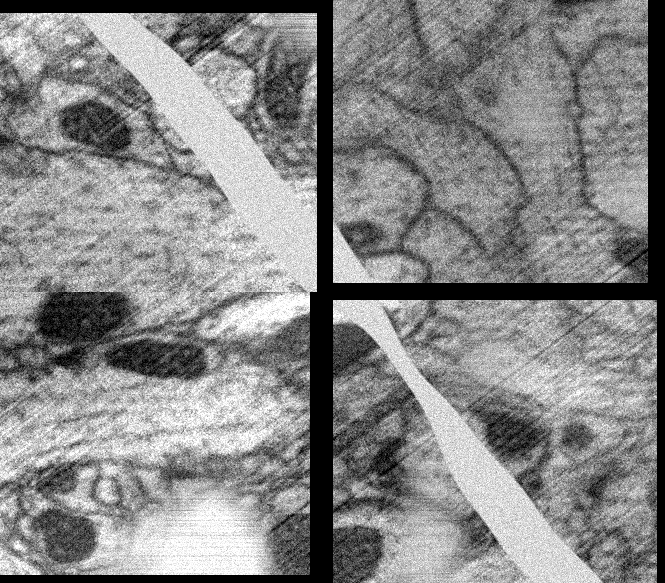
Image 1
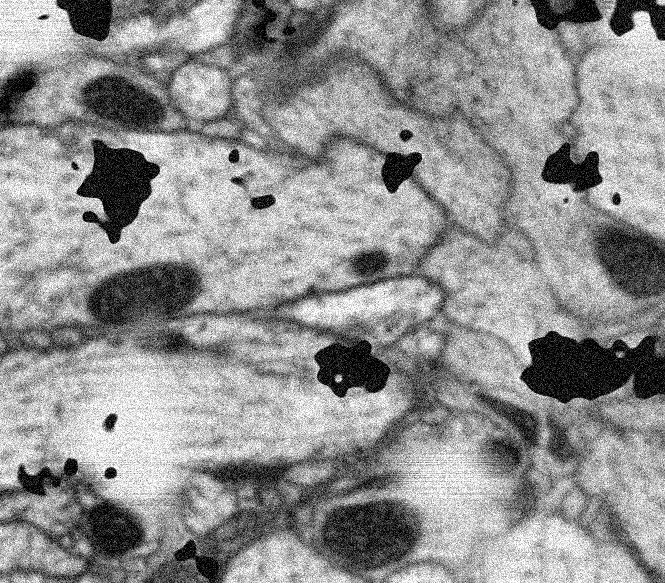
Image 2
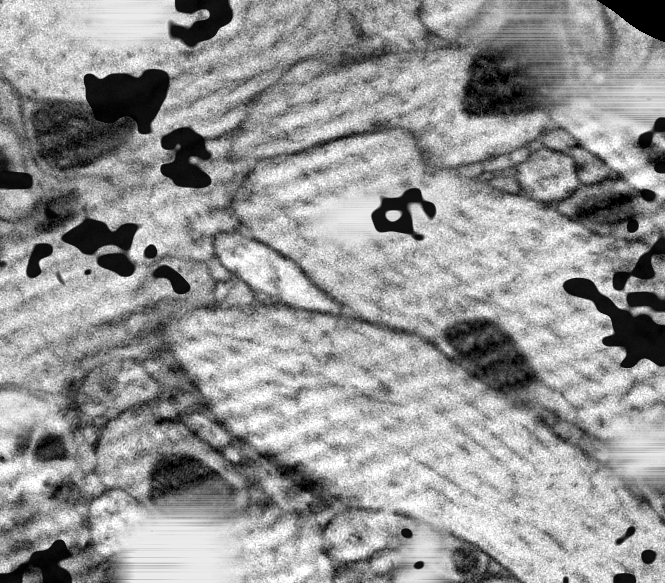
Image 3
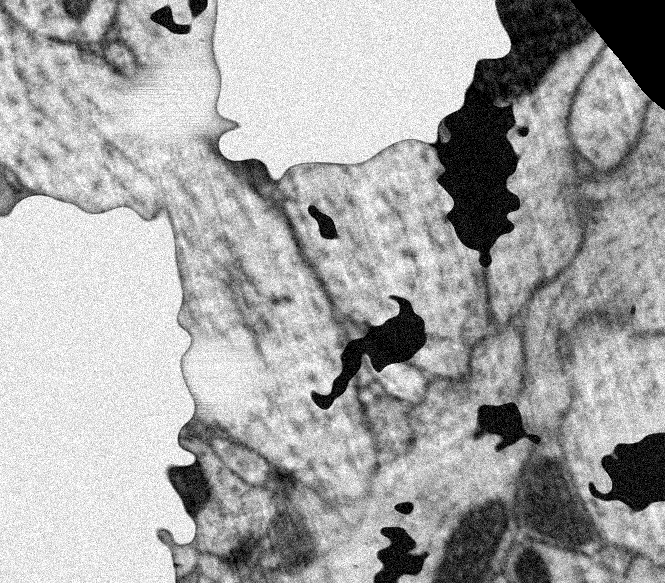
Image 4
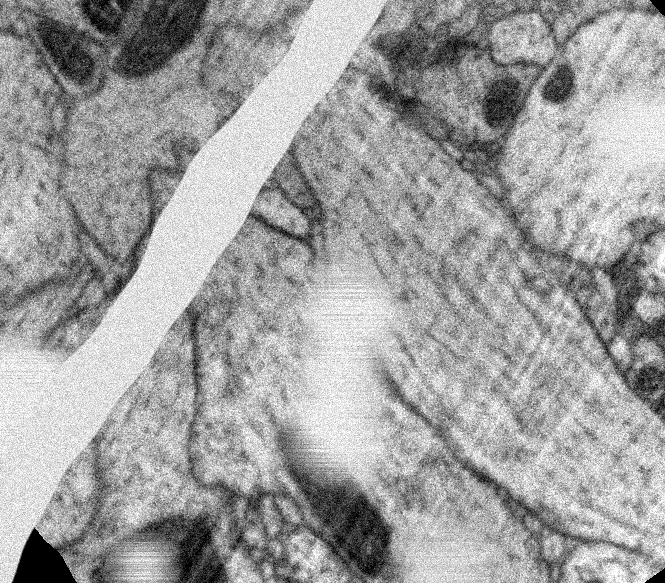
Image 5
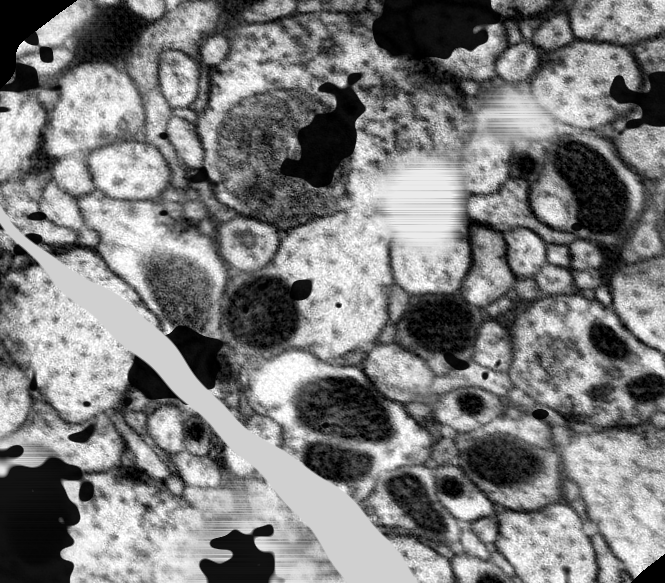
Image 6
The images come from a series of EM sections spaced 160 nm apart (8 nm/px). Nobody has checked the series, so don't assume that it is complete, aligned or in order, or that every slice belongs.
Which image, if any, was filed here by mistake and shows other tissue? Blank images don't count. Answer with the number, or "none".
6

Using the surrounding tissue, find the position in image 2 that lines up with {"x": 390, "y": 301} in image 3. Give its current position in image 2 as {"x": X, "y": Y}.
{"x": 275, "y": 276}

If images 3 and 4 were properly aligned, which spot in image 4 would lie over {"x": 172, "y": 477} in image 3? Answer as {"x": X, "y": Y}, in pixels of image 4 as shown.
{"x": 189, "y": 490}

